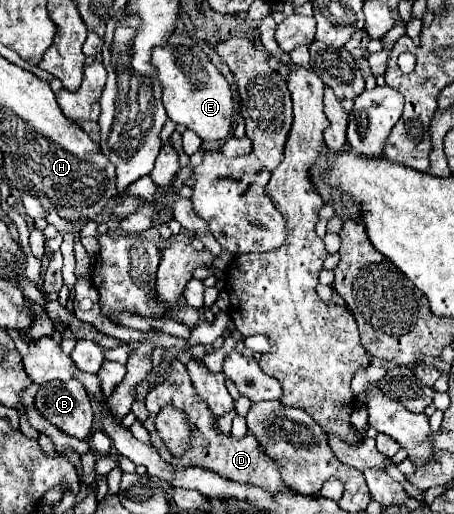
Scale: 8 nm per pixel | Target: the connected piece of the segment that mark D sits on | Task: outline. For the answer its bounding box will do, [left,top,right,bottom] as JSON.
[142,359,290,493]

